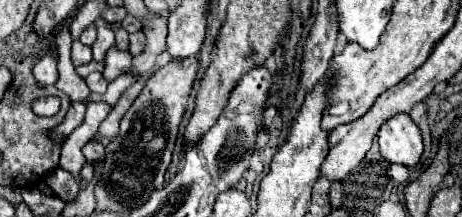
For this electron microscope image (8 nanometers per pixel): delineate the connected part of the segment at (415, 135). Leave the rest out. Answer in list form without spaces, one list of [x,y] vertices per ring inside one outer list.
[[[396,114],[388,118],[380,132],[378,132],[380,154],[384,160],[402,164],[402,166],[416,166],[422,156],[422,134],[420,128],[412,122],[408,114]]]

